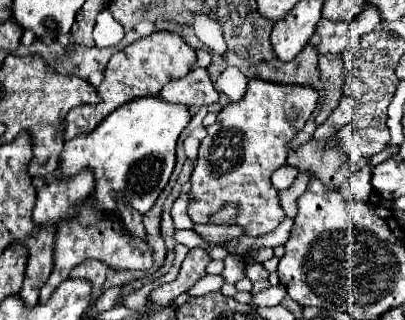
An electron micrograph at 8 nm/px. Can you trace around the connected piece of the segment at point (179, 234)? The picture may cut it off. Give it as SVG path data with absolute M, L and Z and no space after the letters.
M176 230L174 232L174 240L188 246L188 248L194 248L194 246L202 246L202 248L210 248L202 238L200 234L196 234L194 230Z

